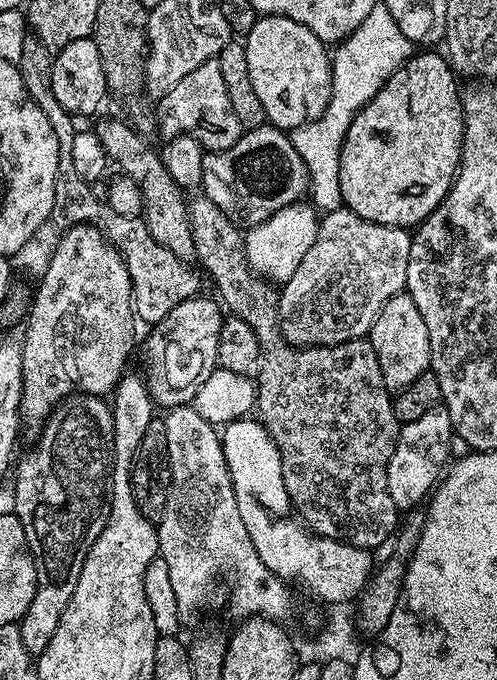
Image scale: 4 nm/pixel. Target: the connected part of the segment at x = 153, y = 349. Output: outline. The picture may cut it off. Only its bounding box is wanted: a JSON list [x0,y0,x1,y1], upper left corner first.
[142,294,226,410]

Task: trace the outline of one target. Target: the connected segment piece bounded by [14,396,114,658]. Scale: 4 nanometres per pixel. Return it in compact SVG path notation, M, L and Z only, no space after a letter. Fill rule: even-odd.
M99 396L73 399L67 405L64 417L52 436L52 449L47 452L40 448L20 468L20 477L14 481L16 490L15 516L26 530L26 538L32 546L36 558L36 593L30 610L18 622L22 646L26 646L29 657L38 658L50 646L50 640L62 622L62 614L71 602L82 566L88 557L88 551L96 540L96 533L104 529L108 521L110 507L110 481L114 467L114 422L112 409Z

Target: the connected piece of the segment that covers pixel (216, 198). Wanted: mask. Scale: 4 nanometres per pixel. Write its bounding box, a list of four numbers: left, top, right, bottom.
[203,126,309,226]

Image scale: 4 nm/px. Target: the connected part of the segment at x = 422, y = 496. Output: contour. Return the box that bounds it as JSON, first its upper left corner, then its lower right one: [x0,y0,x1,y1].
[386,410,454,510]

